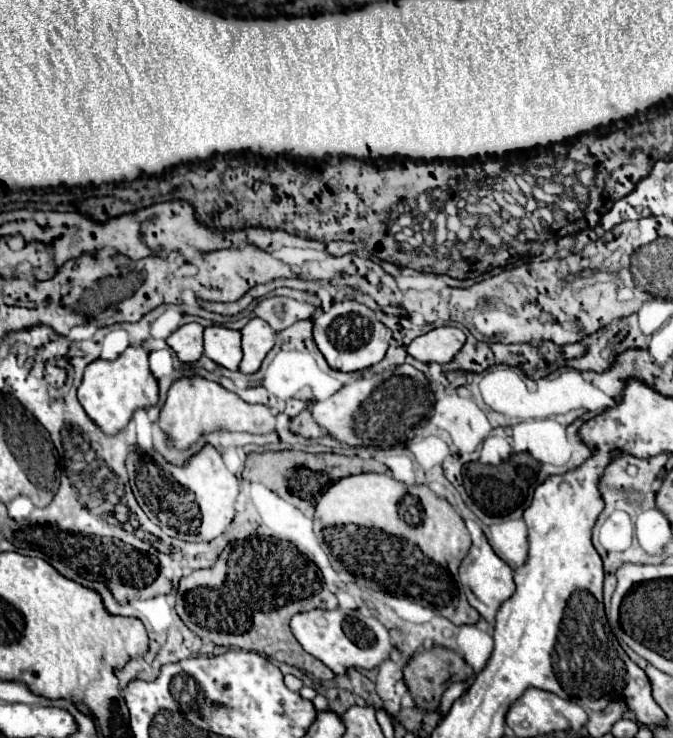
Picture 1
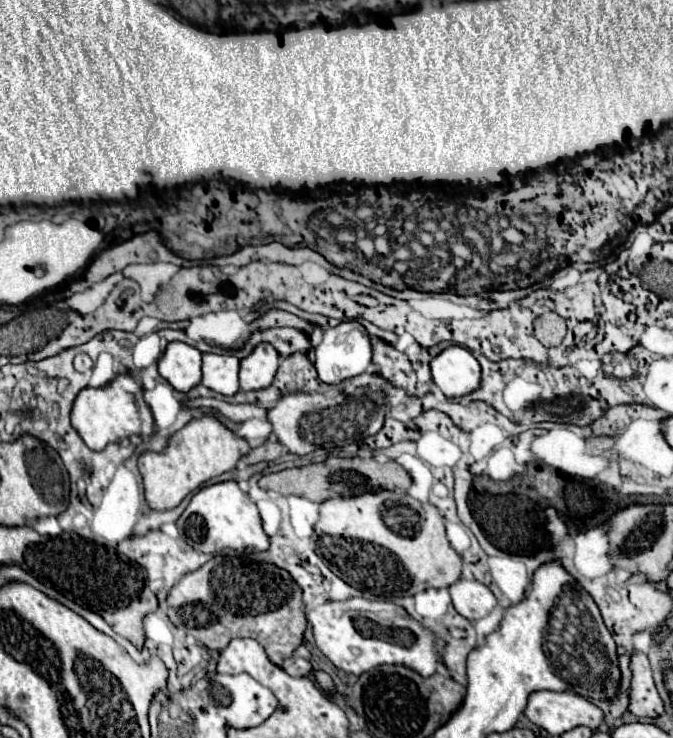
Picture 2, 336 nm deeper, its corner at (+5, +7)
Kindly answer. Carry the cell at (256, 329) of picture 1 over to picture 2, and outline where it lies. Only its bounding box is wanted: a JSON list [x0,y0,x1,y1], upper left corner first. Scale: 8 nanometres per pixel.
[240,344,278,390]

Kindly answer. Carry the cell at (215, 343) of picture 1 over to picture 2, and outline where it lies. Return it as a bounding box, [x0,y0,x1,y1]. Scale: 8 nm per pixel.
[202,354,238,396]

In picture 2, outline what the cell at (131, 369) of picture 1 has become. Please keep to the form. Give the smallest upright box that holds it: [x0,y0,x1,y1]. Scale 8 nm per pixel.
[72,374,154,450]

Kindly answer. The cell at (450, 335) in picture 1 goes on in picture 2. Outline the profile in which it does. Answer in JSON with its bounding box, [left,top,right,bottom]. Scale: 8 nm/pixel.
[432,346,480,398]

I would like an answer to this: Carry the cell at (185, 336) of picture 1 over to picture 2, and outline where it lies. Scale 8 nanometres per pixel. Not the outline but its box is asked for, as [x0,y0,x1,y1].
[158,342,202,392]

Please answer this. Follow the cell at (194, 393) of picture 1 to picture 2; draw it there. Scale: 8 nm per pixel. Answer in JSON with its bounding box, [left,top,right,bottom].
[138,416,250,512]

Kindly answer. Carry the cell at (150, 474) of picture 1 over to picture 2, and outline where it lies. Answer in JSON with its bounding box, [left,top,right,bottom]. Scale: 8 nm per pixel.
[176,480,270,554]

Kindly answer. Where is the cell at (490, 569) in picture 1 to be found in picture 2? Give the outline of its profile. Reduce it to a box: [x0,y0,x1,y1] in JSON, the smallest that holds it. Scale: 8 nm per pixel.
[450,578,496,622]

